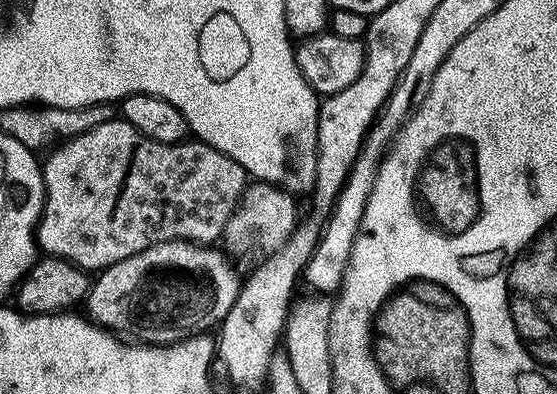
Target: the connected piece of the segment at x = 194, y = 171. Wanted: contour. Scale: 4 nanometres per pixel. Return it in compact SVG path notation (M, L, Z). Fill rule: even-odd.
M115 117L106 123L96 125L91 131L84 132L83 135L75 135L73 139L67 139L61 145L55 146L53 148L55 151L47 159L44 159L41 164L42 180L46 182L46 206L42 209L42 217L38 221L36 232L36 242L39 248L47 256L66 259L69 263L75 263L77 267L81 267L87 273L98 273L112 266L116 261L124 261L128 257L140 253L144 248L157 243L167 243L173 239L184 239L199 245L210 245L221 240L222 231L225 229L227 221L237 211L242 192L248 186L248 176L239 163L232 161L232 157L220 153L214 147L209 147L208 144L201 141L190 142L157 143L147 135L139 133L132 125L128 125L125 119Z

